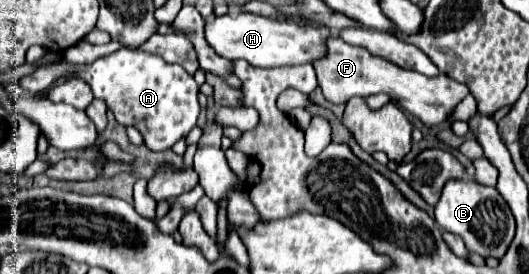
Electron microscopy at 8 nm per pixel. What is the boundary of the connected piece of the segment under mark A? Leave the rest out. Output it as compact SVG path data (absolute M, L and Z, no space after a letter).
M122 48L94 60L92 64L50 64L36 68L30 76L22 78L22 82L26 90L48 90L56 80L72 76L84 80L92 88L94 98L106 102L118 124L136 128L144 136L144 144L154 152L172 148L198 122L200 88L194 82L194 76L190 76L182 66L168 64L162 58L142 50Z

